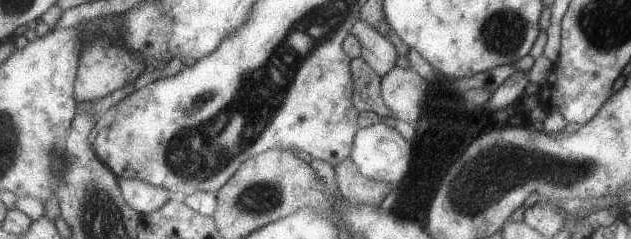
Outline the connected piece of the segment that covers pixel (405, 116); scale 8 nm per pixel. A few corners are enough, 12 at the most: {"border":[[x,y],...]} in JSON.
{"border":[[411,68],[380,81],[389,116],[415,124],[426,85]]}

